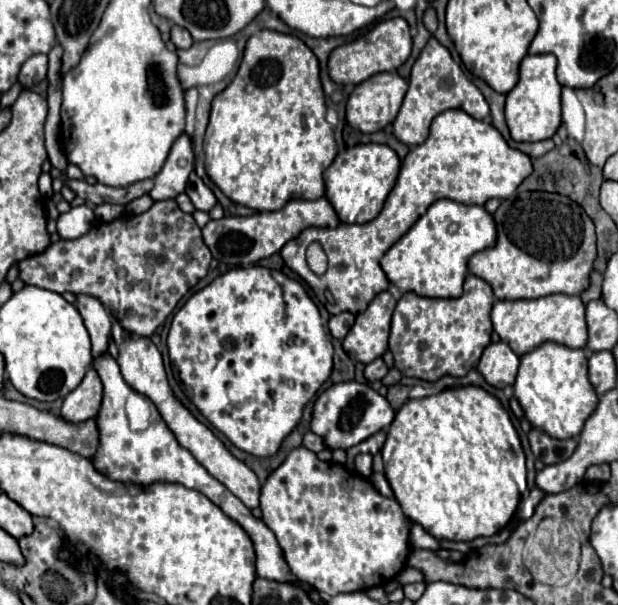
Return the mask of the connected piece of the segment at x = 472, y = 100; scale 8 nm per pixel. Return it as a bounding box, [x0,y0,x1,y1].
[392,39,490,145]

